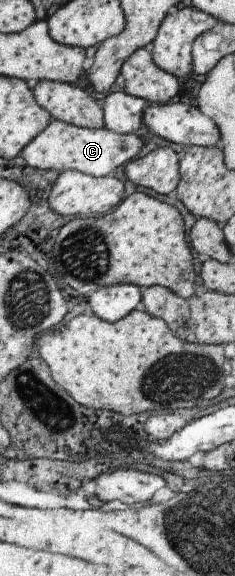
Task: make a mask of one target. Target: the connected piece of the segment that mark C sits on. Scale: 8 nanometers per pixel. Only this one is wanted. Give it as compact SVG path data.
M54 120L51 125L31 141L21 157L28 165L38 169L76 170L91 176L108 176L112 169L133 160L142 149L142 138L135 134L117 134L102 126L101 128L81 128Z

